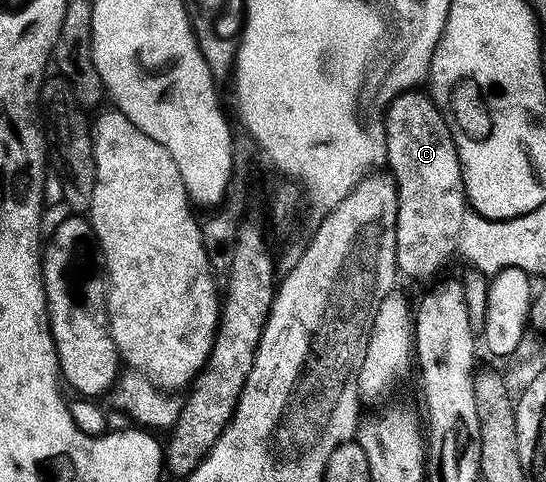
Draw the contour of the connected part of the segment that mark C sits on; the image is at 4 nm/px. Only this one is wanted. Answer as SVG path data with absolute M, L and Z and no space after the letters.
M422 91L404 92L385 121L385 163L397 186L396 259L402 276L423 279L436 273L458 252L458 235L467 210L465 186L462 184L461 162L454 144L452 128L440 107Z

